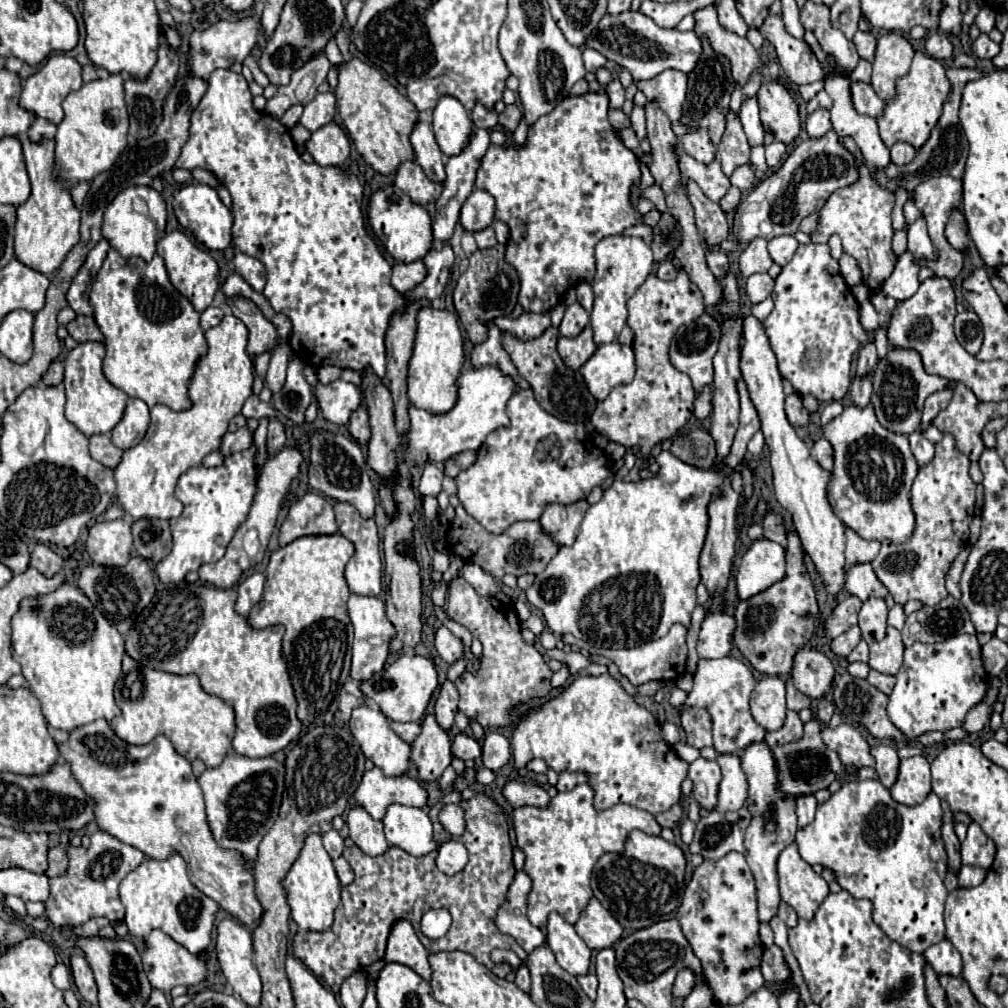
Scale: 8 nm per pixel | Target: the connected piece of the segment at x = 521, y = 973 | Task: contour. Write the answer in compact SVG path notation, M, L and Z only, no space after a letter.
M519 966L519 968L517 968L515 984L517 984L523 992L529 992L529 988L531 988L531 980L529 980L529 970L527 970L525 966Z

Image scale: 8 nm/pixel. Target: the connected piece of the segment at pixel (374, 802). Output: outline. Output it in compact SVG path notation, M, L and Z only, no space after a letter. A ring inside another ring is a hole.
M375 766L363 774L363 780L355 792L355 800L363 806L375 820L385 816L389 804L397 802L403 806L425 806L427 790L409 776L387 778Z

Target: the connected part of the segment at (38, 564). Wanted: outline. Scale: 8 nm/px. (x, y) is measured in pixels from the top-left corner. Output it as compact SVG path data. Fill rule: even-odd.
M35 544L35 548L31 550L31 566L35 566L43 576L53 576L61 570L63 558L57 556L49 546Z

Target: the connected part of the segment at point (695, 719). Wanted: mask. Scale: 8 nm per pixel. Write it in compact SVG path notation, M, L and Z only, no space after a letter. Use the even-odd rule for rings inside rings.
M683 708L681 726L687 732L687 742L695 748L711 746L711 716L705 708Z

